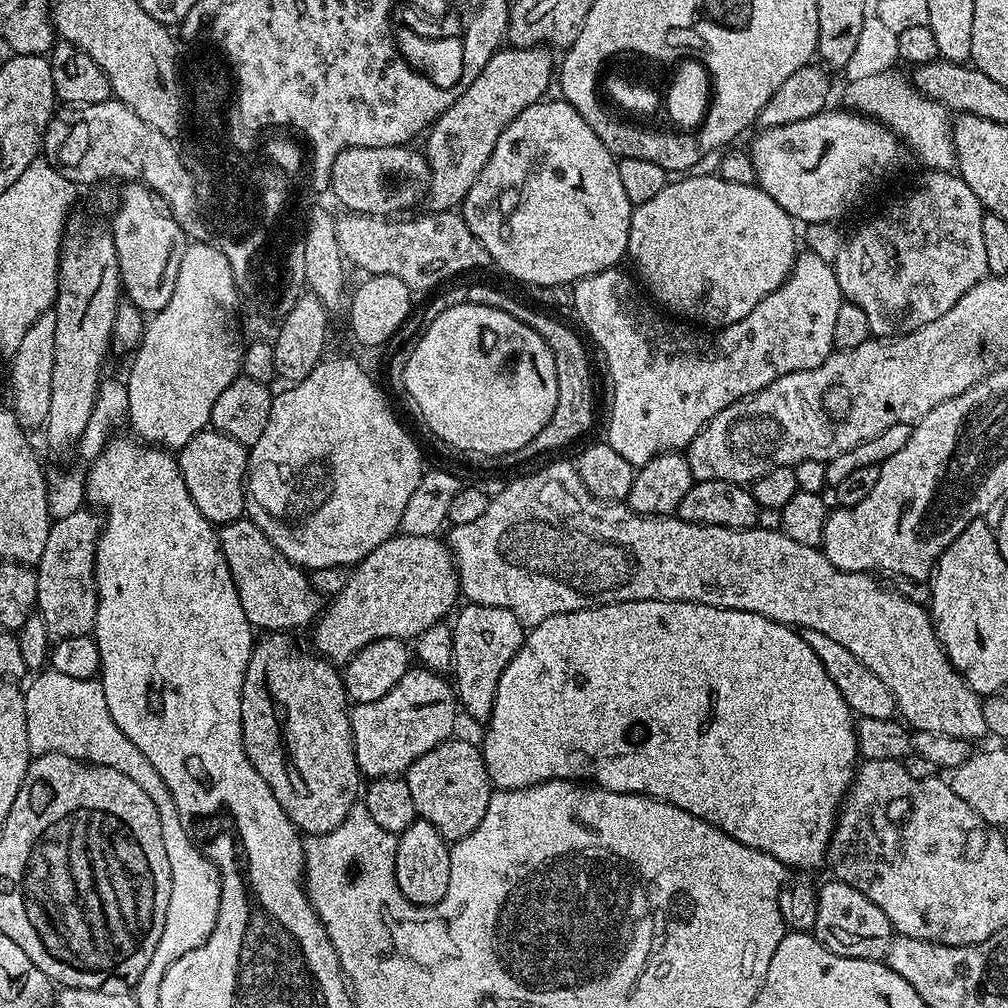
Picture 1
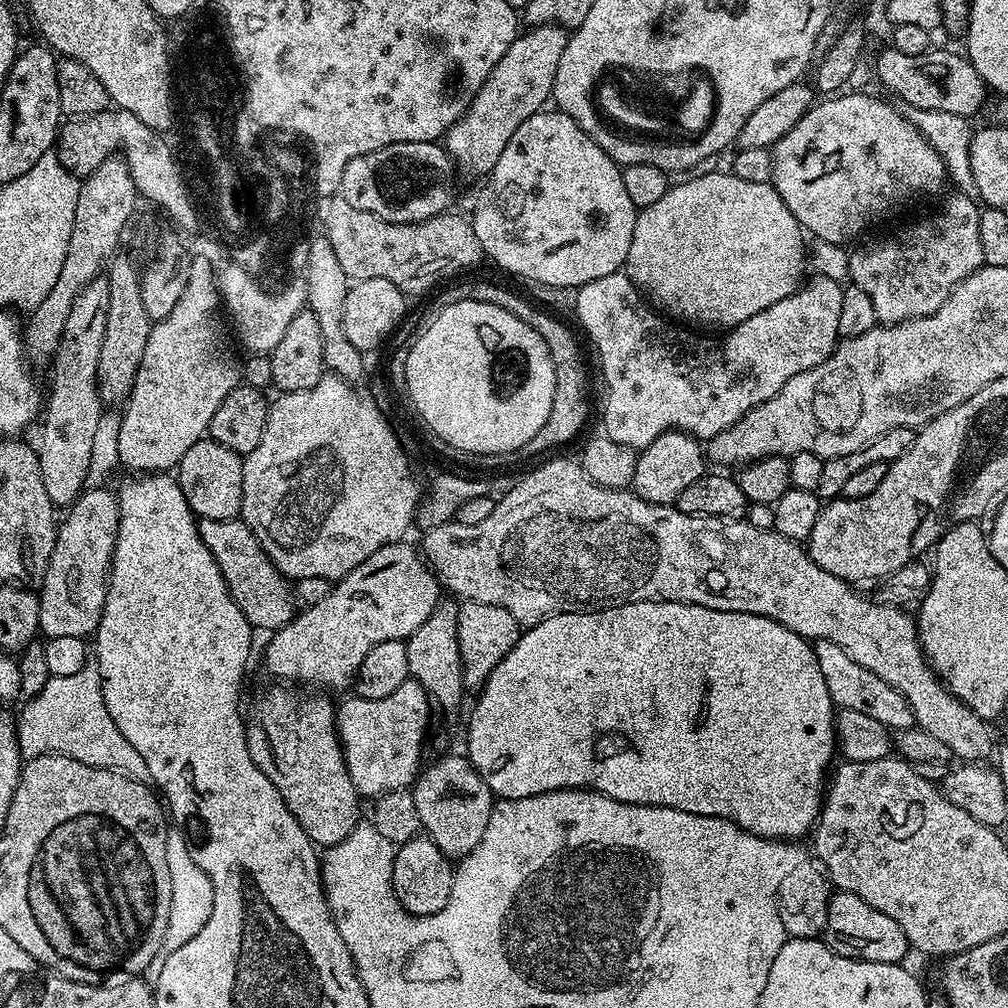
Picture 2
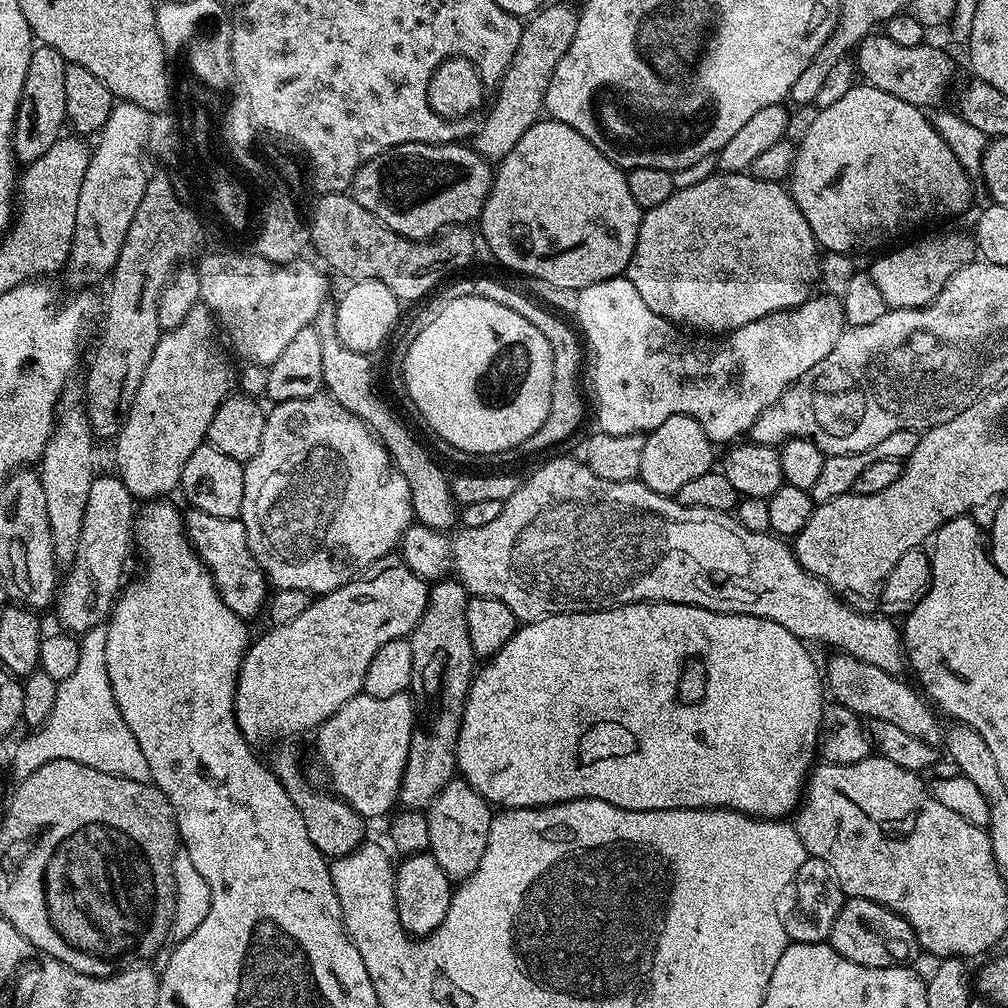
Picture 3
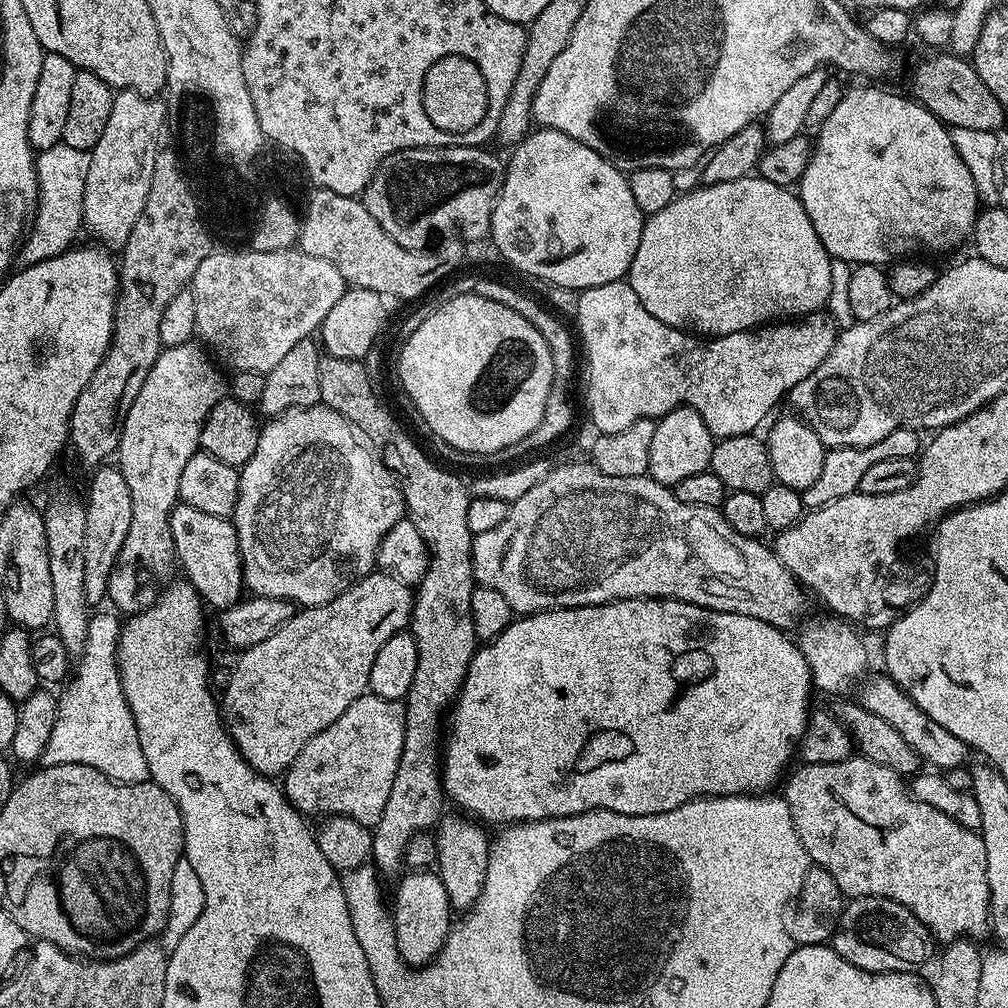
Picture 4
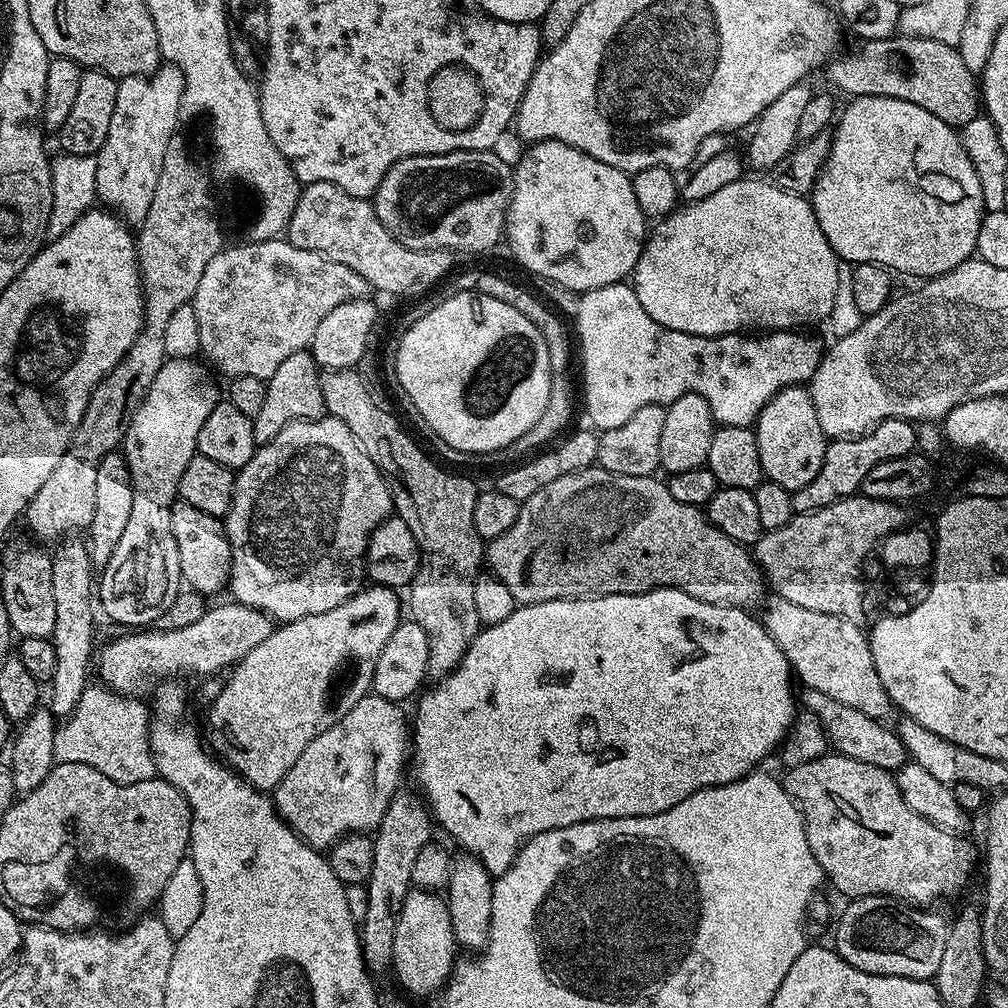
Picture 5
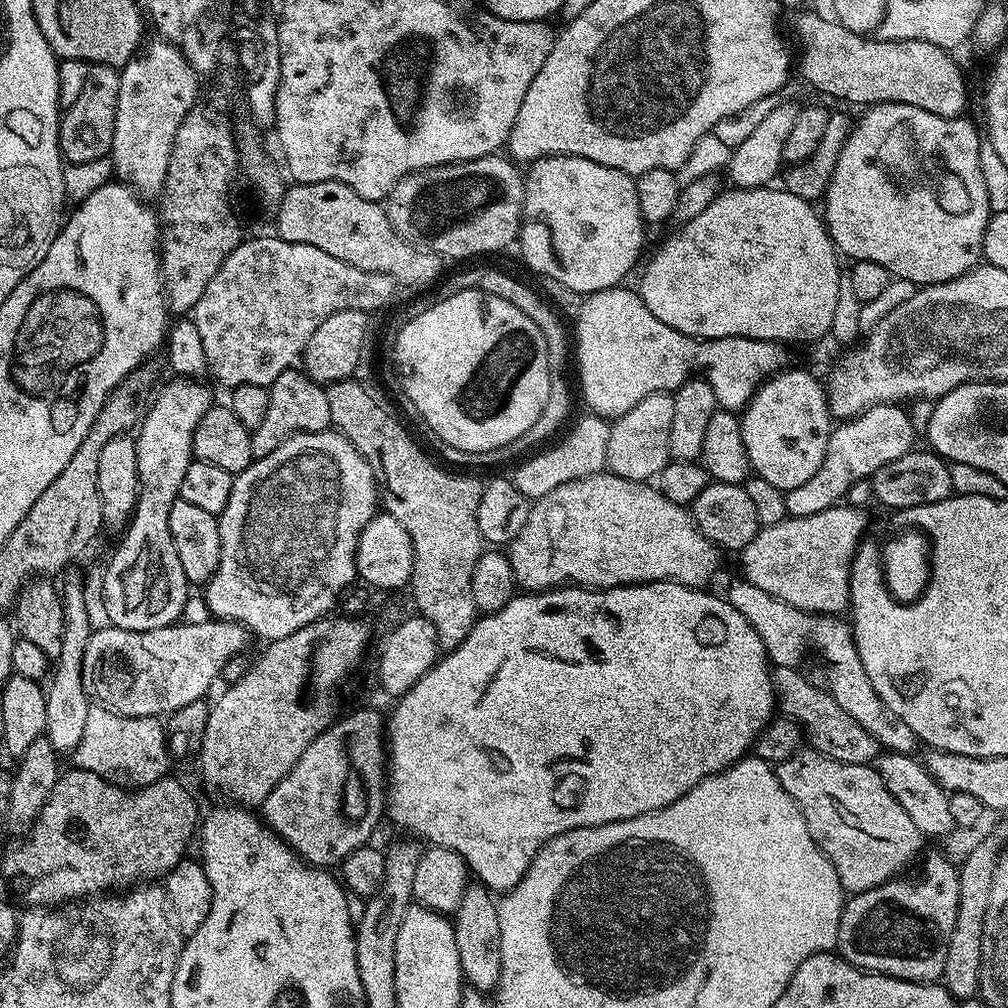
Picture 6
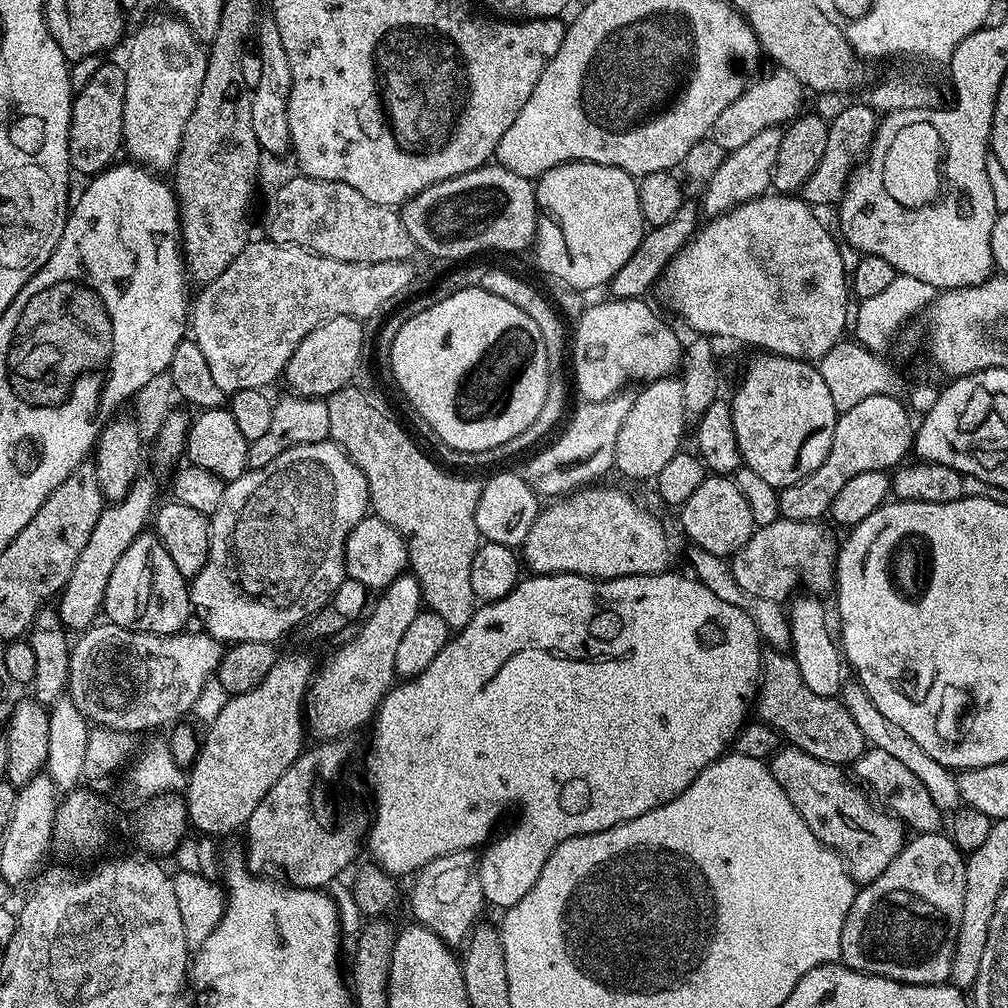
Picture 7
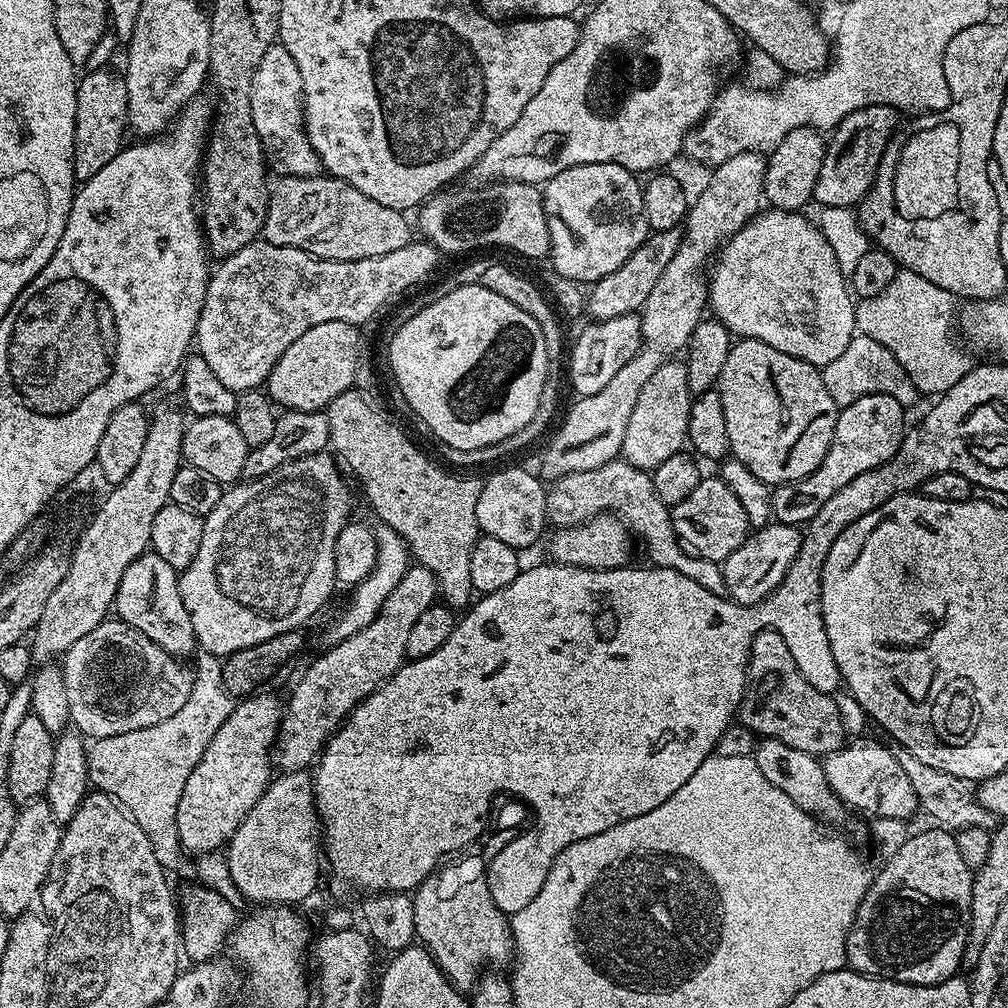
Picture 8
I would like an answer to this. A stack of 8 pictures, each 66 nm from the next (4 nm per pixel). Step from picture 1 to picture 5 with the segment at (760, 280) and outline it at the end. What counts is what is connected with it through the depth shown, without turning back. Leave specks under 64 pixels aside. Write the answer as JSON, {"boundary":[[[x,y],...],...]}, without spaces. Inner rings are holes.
{"boundary":[[[764,180],[730,182],[710,198],[677,207],[647,233],[630,283],[654,322],[695,336],[731,336],[753,330],[800,330],[803,324],[827,321],[838,290],[837,254],[826,242],[811,203]]]}

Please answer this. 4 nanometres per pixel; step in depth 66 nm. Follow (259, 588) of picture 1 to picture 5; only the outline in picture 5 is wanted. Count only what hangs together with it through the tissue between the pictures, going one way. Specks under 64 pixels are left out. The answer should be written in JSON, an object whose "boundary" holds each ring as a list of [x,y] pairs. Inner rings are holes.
{"boundary":[[[177,499],[170,510],[170,530],[174,530],[174,542],[178,542],[178,562],[183,583],[204,596],[224,592],[232,575],[232,547],[221,517],[205,514],[190,506],[190,502]]]}

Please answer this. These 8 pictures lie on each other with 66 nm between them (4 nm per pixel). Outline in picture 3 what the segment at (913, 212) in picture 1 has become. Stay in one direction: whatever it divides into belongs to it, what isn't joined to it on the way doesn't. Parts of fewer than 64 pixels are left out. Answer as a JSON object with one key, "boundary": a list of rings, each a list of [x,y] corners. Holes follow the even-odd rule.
{"boundary":[[[944,232],[941,236],[924,236],[878,257],[870,274],[889,308],[925,308],[938,298],[952,275],[973,263],[976,255],[976,242],[969,233],[967,236],[964,232]]]}

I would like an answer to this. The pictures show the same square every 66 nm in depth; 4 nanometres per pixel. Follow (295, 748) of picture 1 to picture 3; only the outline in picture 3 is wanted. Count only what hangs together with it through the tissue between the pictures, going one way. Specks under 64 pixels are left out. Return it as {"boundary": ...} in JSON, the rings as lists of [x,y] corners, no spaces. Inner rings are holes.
{"boundary":[[[282,749],[273,760],[270,760],[270,767],[272,771],[275,772],[276,777],[282,782],[286,794],[290,794],[294,806],[298,806],[298,810],[306,822],[306,830],[310,834],[310,842],[314,842],[314,846],[318,846],[318,850],[324,857],[335,858],[345,856],[365,843],[365,817],[359,816],[357,812],[355,812],[345,800],[341,800],[339,796],[335,794],[323,796],[322,793],[315,792],[315,790],[308,785],[308,780],[304,777],[304,772],[300,769],[300,764],[296,761],[296,756],[290,749]]]}

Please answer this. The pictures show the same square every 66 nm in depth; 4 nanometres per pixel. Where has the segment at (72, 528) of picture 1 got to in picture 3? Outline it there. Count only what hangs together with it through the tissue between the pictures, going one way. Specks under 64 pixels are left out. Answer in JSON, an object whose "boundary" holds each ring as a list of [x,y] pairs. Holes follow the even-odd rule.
{"boundary":[[[111,474],[112,476],[100,476],[97,475],[92,481],[90,486],[90,494],[86,498],[86,512],[82,514],[82,532],[80,534],[80,545],[76,551],[76,557],[72,564],[67,565],[65,574],[63,573],[62,579],[58,584],[58,591],[54,599],[54,609],[56,608],[56,616],[60,619],[59,627],[61,629],[67,630],[72,634],[83,634],[88,632],[92,627],[98,627],[103,625],[107,621],[111,611],[112,605],[117,596],[120,595],[122,591],[122,581],[125,579],[124,576],[124,563],[128,560],[128,544],[130,548],[130,541],[134,536],[134,508],[132,512],[132,504],[134,504],[134,498],[130,494],[130,490],[126,490],[126,486],[120,481],[119,475]]]}

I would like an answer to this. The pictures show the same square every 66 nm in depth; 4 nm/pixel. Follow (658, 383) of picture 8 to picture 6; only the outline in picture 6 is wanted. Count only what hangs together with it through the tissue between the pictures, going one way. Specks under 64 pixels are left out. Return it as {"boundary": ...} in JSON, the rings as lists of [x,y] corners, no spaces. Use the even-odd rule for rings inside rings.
{"boundary":[[[669,393],[647,395],[626,414],[617,417],[610,426],[607,442],[607,469],[628,481],[651,481],[668,463],[670,427],[674,418],[674,399]]]}

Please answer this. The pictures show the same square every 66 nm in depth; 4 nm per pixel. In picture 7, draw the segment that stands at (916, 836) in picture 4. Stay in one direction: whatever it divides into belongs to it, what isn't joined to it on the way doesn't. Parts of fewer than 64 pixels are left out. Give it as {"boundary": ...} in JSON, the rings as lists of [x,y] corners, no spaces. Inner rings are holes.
{"boundary":[[[781,746],[770,758],[770,767],[774,782],[782,786],[802,822],[810,826],[813,834],[827,848],[833,848],[844,859],[857,885],[874,882],[903,850],[906,825],[891,812],[873,803],[863,787],[857,786],[851,779],[848,781],[841,765],[822,762],[795,746]]]}

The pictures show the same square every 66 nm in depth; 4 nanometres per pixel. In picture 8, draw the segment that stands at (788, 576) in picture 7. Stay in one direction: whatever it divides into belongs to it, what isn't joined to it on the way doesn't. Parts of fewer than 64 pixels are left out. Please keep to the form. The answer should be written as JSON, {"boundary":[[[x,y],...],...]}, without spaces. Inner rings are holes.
{"boundary":[[[770,522],[764,528],[757,528],[749,534],[745,541],[722,563],[728,599],[736,604],[754,604],[768,597],[780,585],[787,568],[794,560],[794,556],[798,552],[801,535],[801,529],[797,525],[775,522]]]}

